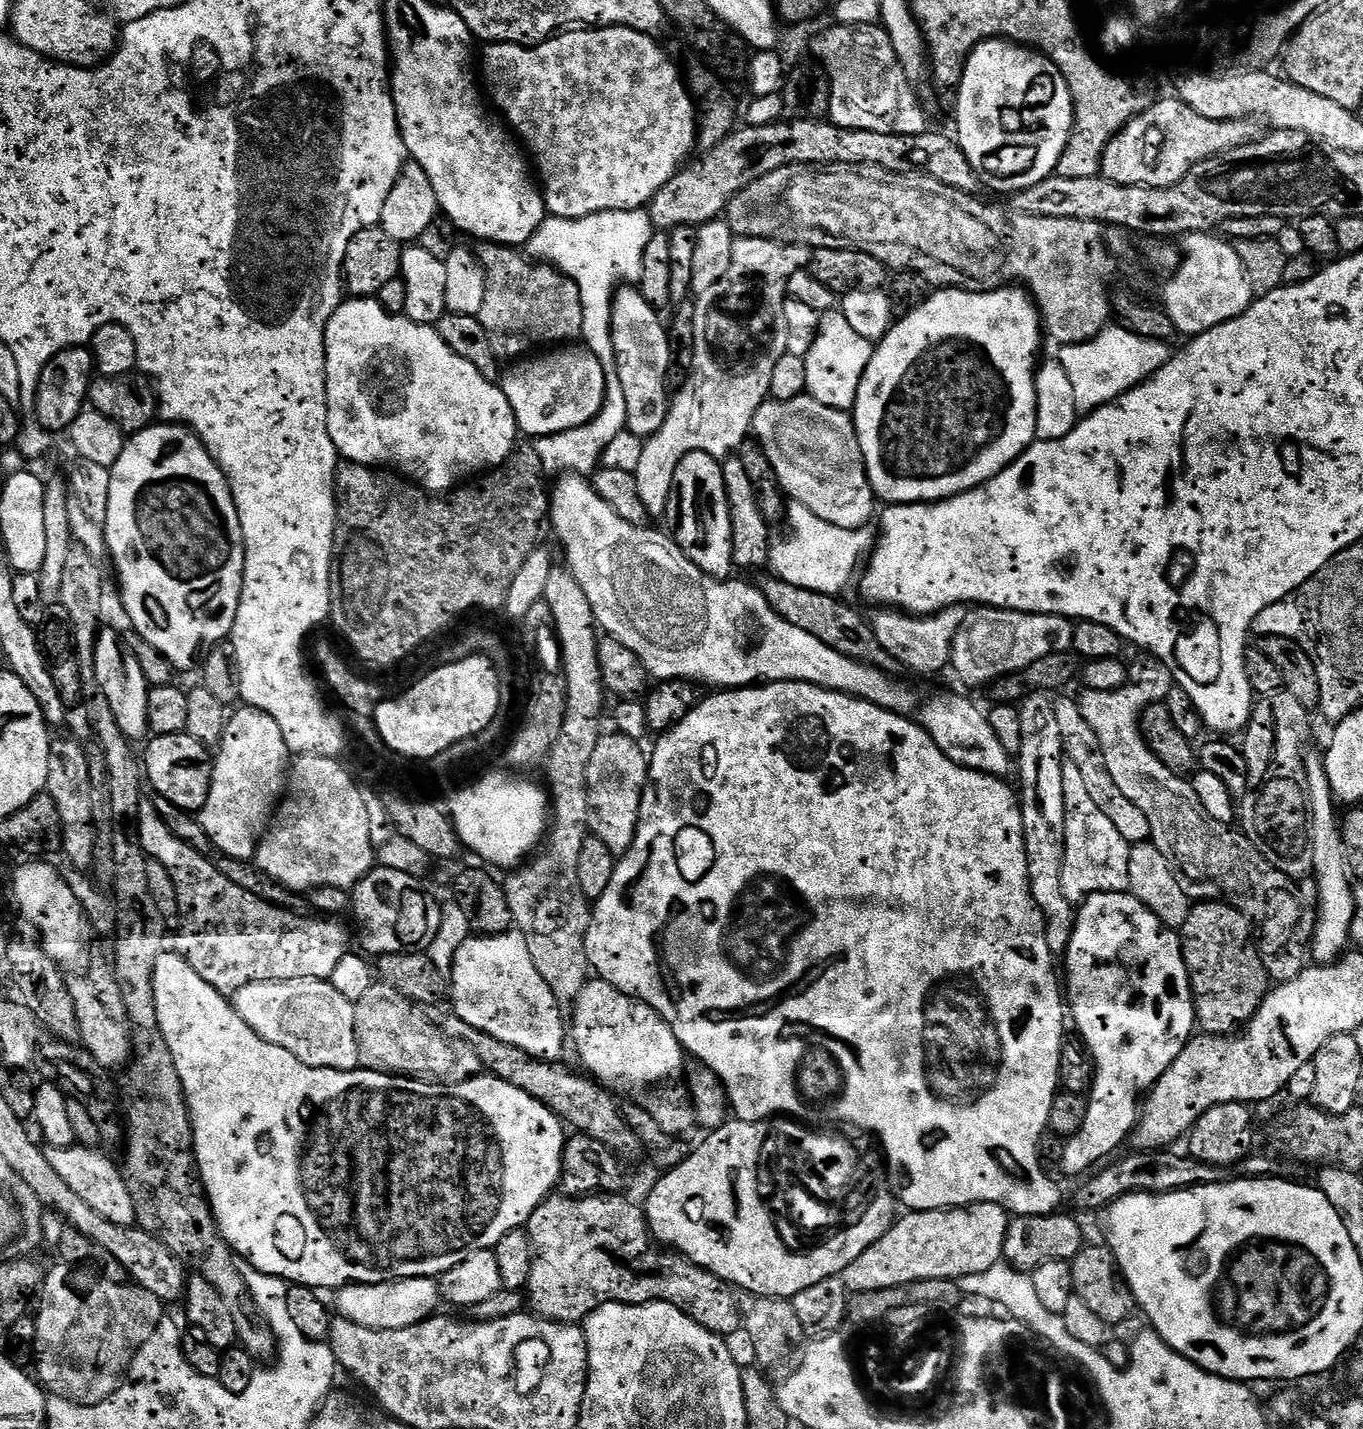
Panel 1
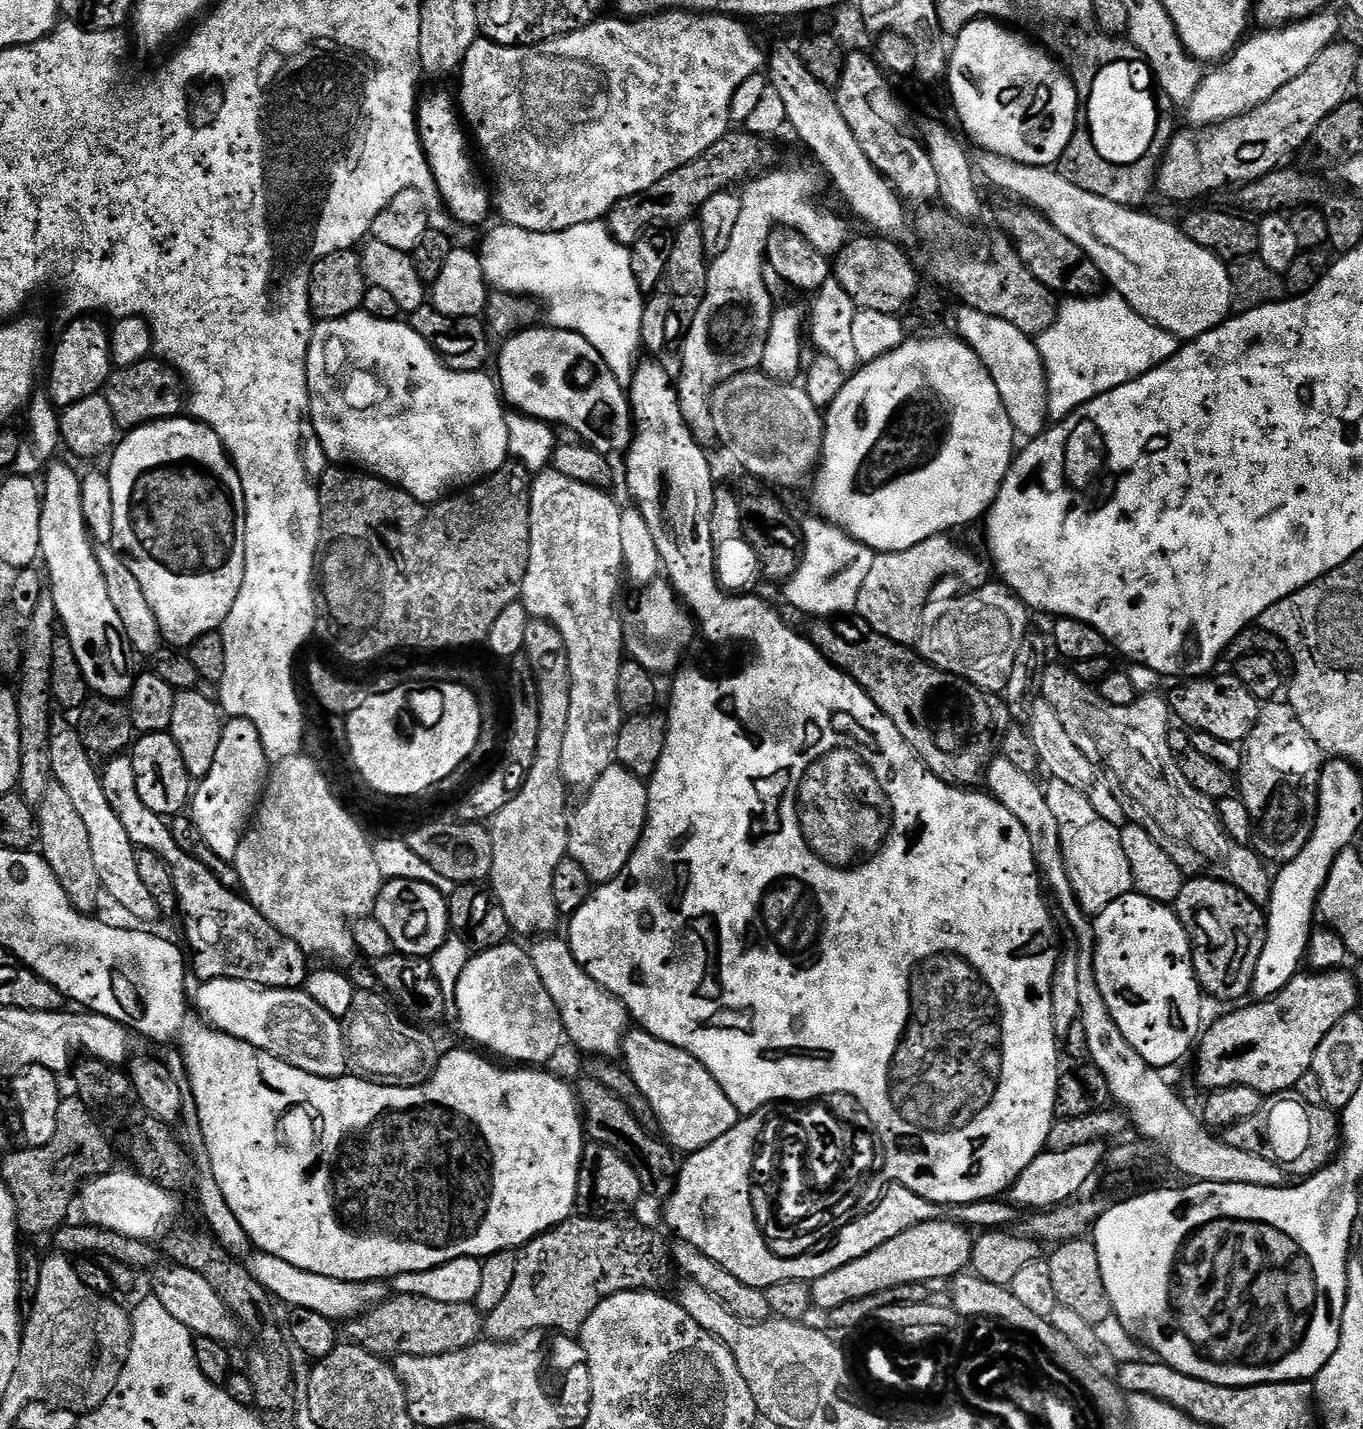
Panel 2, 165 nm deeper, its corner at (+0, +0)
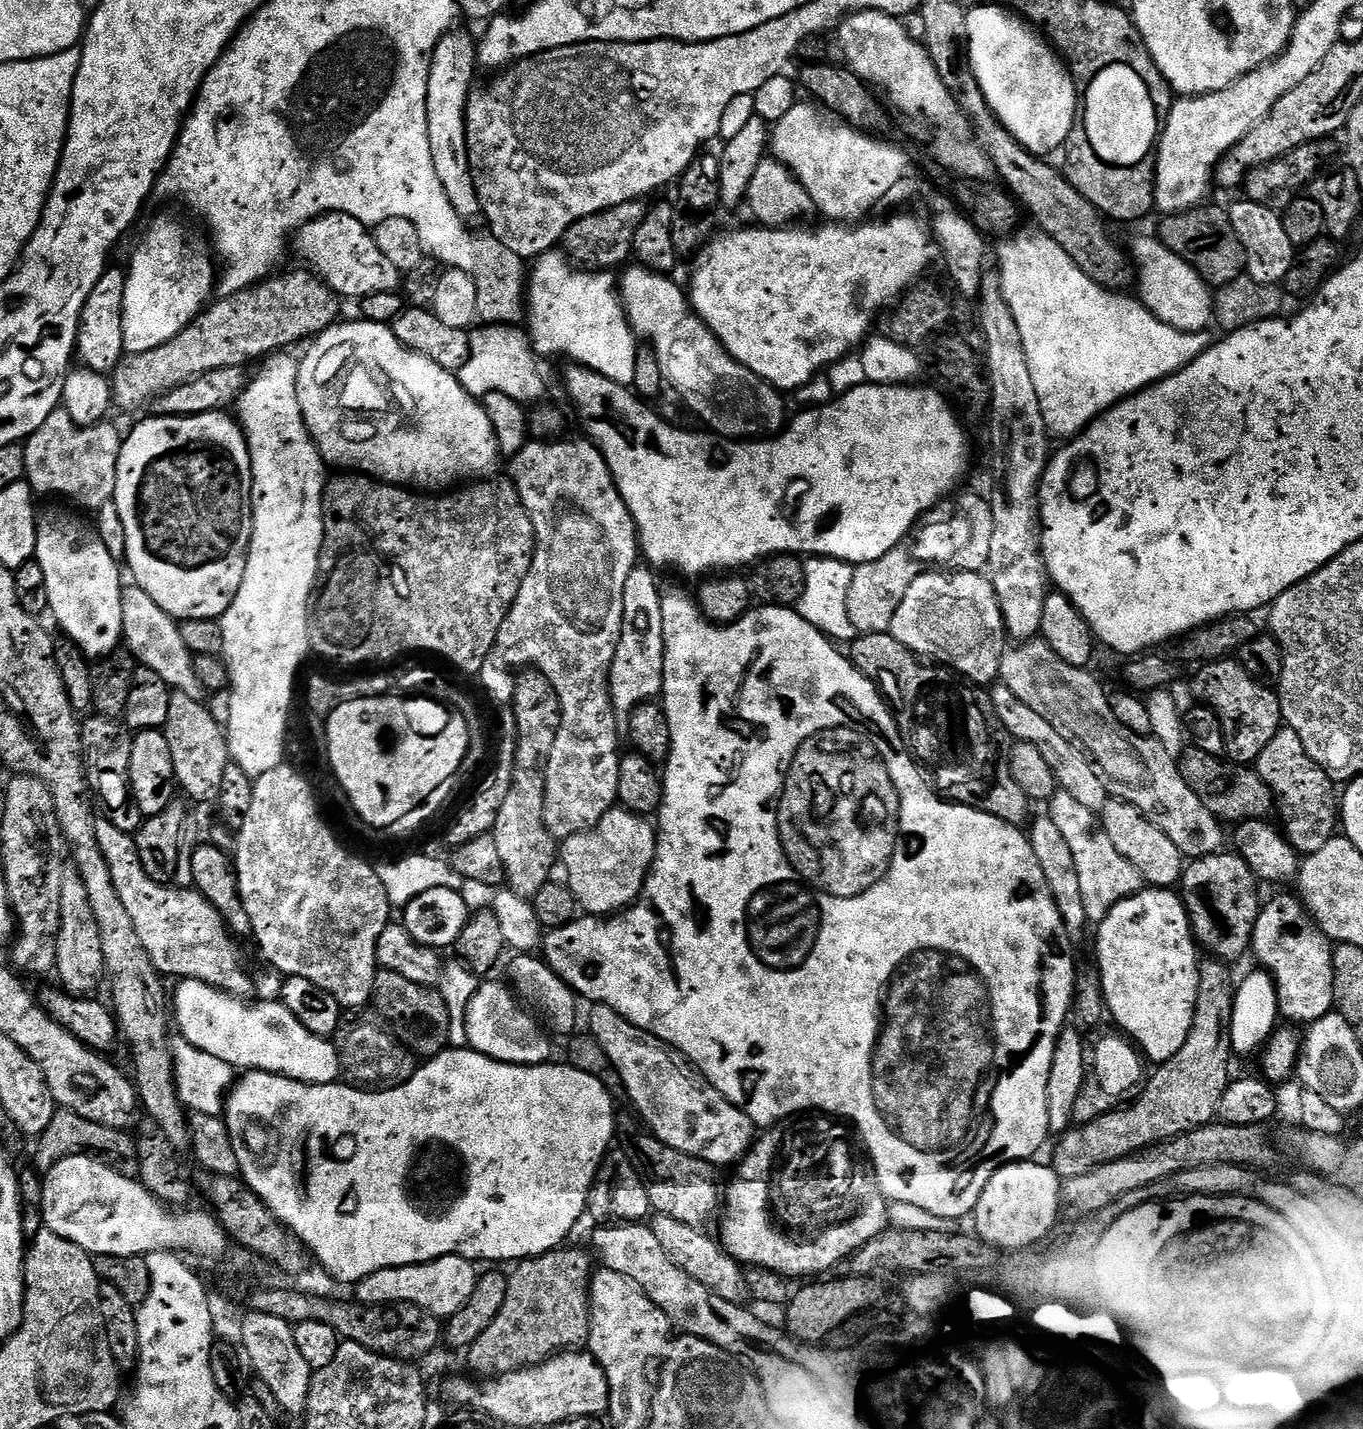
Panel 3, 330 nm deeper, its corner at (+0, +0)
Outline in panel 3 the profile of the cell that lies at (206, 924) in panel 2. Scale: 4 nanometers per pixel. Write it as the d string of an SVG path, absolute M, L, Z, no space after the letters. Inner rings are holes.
M95 714L88 718L88 721L83 721L80 730L80 750L84 754L88 787L94 793L95 799L100 799L108 807L102 812L103 819L118 826L118 830L135 834L140 828L142 817L138 806L130 802L130 750L133 733L119 719L111 720Z

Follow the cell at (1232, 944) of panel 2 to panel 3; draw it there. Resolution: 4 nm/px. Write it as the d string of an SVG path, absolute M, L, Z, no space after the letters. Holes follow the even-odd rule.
M1232 850L1197 856L1185 867L1182 899L1192 920L1195 939L1203 947L1205 944L1212 951L1209 953L1213 957L1233 962L1244 951L1247 953L1251 949L1254 926L1262 907L1259 886L1261 887L1258 877L1252 873L1252 867Z

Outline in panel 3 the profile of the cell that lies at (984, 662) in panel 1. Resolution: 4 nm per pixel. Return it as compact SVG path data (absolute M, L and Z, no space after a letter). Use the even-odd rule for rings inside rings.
M921 571L894 614L890 634L917 657L947 666L977 686L991 685L999 677L1006 651L1006 629L996 591L991 579L979 572Z

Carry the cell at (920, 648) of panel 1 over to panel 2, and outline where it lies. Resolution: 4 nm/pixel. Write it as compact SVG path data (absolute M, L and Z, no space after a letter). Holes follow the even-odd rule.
M945 534L926 538L918 546L901 552L881 552L876 555L870 566L870 574L866 574L866 582L862 582L862 590L858 590L858 602L855 615L864 620L880 636L890 638L899 644L915 645L920 638L920 626L924 622L924 607L933 599L936 583L943 576L984 576L990 572L989 565L984 564L976 556L971 556L951 535Z

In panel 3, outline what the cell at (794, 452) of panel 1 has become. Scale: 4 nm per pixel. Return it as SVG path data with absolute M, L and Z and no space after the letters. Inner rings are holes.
M628 266L623 269L624 277L618 280L618 291L622 297L624 313L628 315L628 324L641 341L647 342L658 358L658 366L662 366L667 387L673 388L684 399L684 404L715 435L726 436L729 440L745 438L764 438L776 434L785 427L784 400L779 391L767 384L758 374L754 374L746 366L742 366L720 344L719 338L704 325L692 310L689 297L672 281L671 275L662 272L651 272L643 266Z

